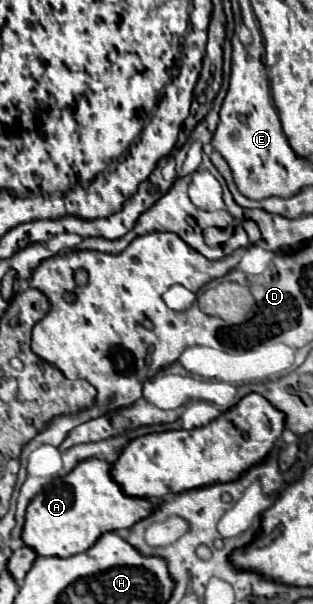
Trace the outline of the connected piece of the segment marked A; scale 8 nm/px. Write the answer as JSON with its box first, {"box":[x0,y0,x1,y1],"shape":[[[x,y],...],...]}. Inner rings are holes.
{"box":[22,458,154,558],"shape":[[[98,458],[80,462],[70,474],[54,478],[40,494],[36,494],[28,508],[22,528],[24,546],[32,548],[36,556],[68,558],[86,552],[102,534],[130,528],[134,522],[146,518],[154,504],[142,498],[130,498],[110,478],[110,464]]]}

